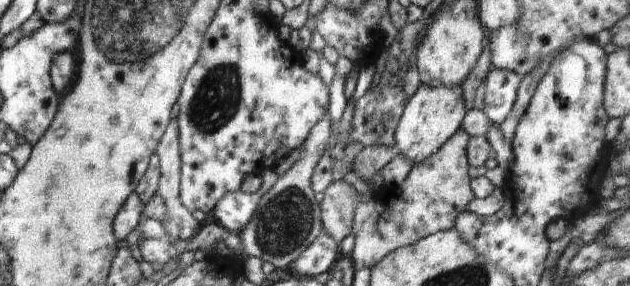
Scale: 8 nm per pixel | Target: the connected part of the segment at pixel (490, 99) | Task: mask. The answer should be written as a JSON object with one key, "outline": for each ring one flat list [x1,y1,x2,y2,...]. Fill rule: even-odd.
{"outline":[[493,68,485,79,484,114,494,125,500,125,508,117,516,102,522,82,516,72]]}

